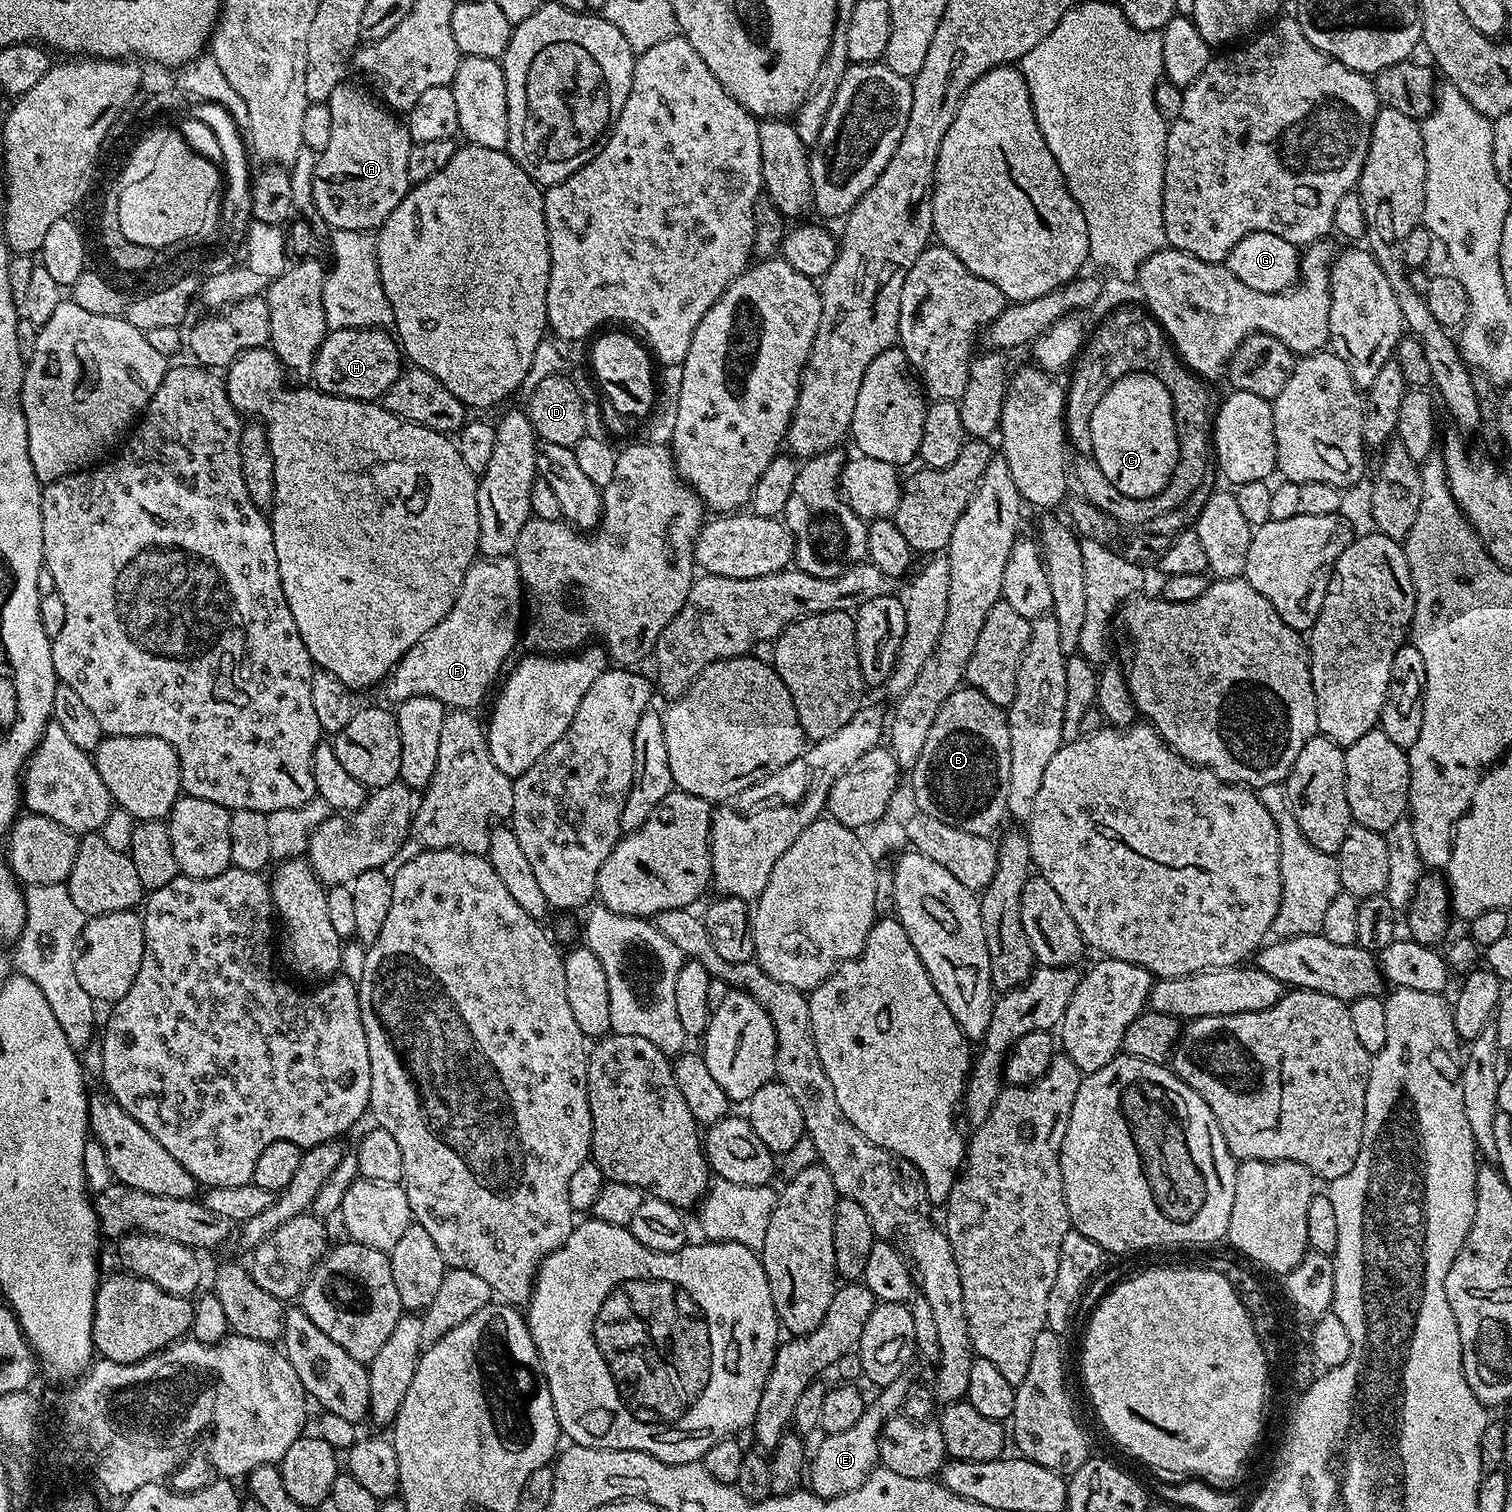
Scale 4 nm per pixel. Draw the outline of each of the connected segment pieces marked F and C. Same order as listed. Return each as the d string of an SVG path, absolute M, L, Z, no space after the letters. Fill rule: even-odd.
M512 556L473 560L446 618L442 618L442 622L438 622L438 626L421 640L414 642L383 681L385 698L399 702L415 696L429 696L438 698L438 702L449 709L476 710L484 695L493 691L516 644L518 648L518 633L522 628L520 611L524 608L524 600L526 604L526 589Z
M1145 372L1120 376L1114 386L1099 393L1092 417L1088 420L1088 436L1092 439L1091 459L1130 498L1150 498L1170 482L1178 462L1178 438L1170 394L1158 378Z

